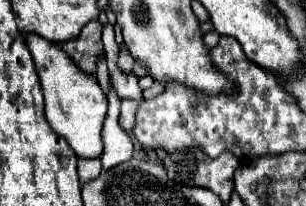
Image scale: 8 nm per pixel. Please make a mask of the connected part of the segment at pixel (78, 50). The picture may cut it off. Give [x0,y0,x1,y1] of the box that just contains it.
[62,20,104,74]

